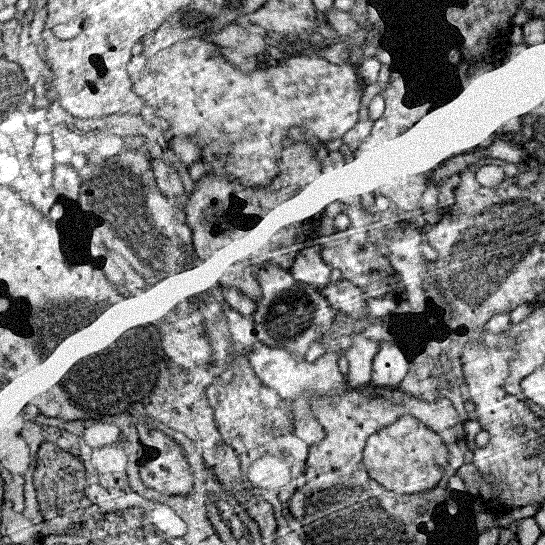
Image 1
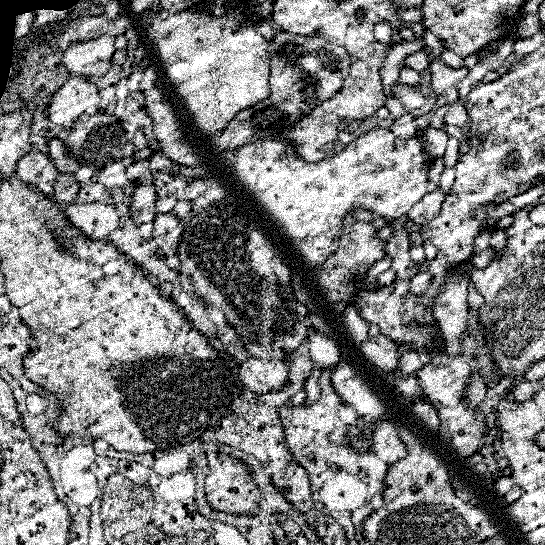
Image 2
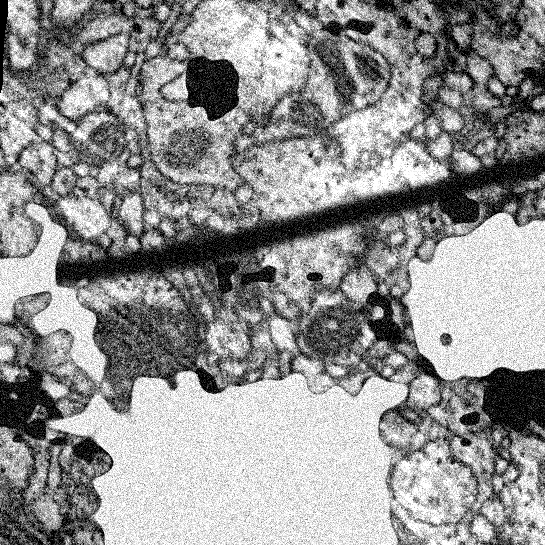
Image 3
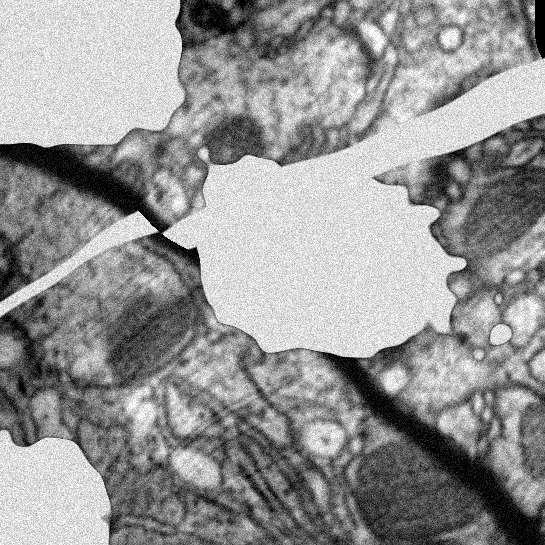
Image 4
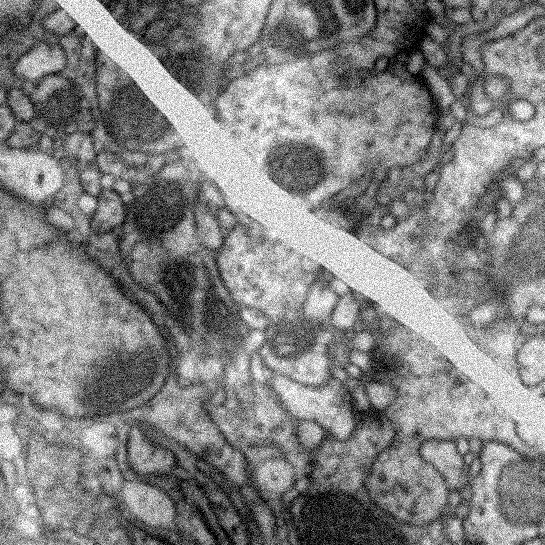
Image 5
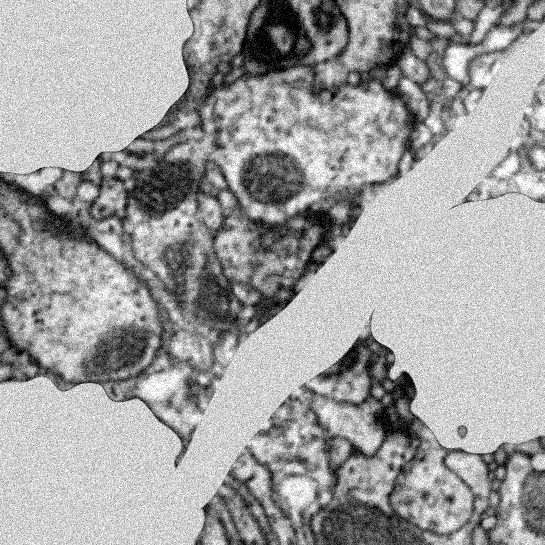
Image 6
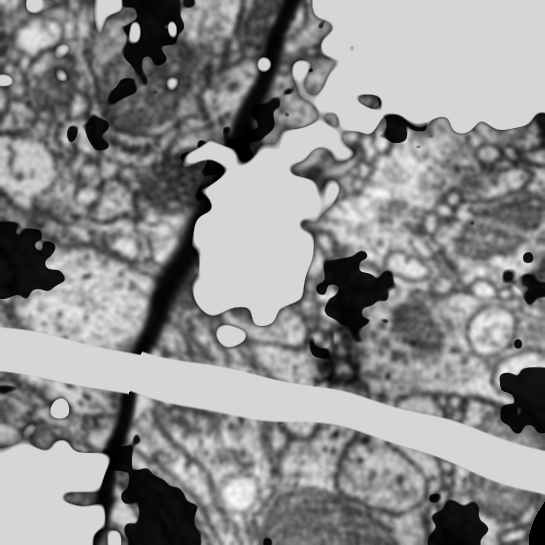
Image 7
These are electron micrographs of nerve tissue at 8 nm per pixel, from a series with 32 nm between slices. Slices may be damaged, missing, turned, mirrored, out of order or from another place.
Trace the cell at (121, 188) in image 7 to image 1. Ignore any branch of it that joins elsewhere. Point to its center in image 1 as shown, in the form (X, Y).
(67, 182)

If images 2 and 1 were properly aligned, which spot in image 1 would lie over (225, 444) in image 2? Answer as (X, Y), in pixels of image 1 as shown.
(155, 420)

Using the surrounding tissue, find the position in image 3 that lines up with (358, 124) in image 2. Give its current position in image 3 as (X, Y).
(393, 139)

